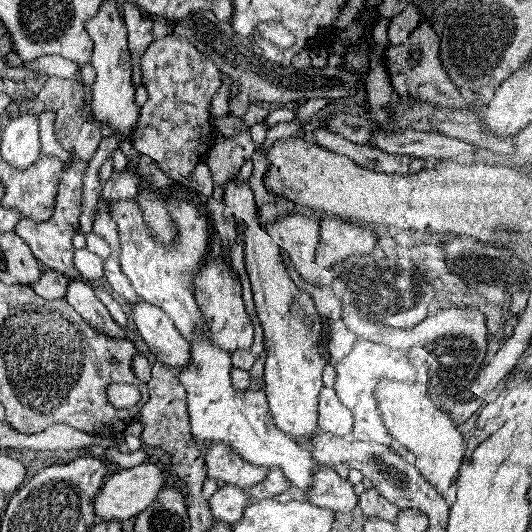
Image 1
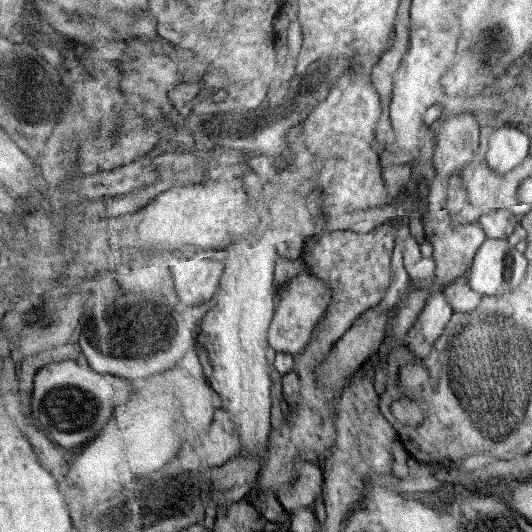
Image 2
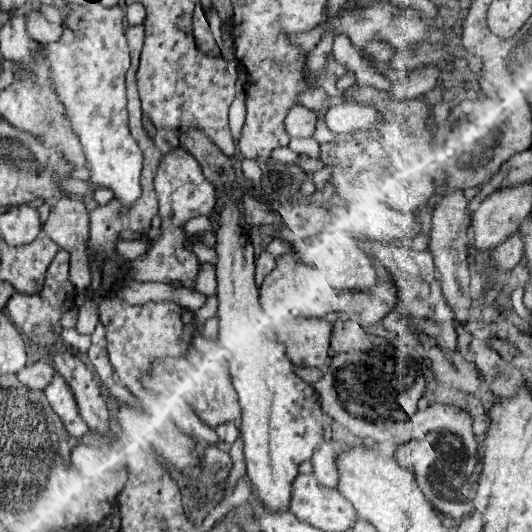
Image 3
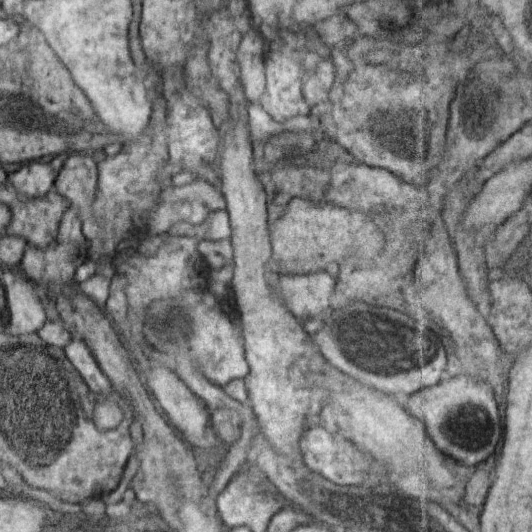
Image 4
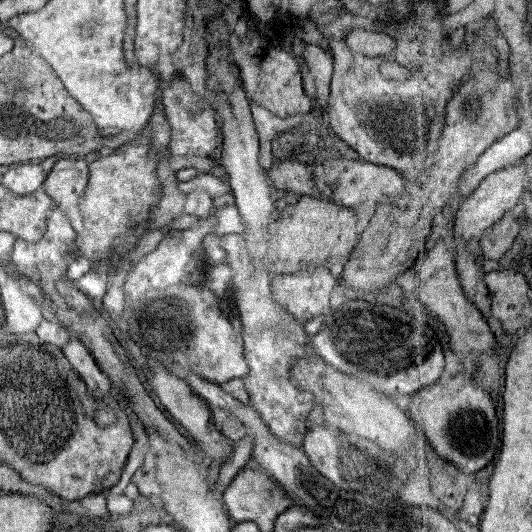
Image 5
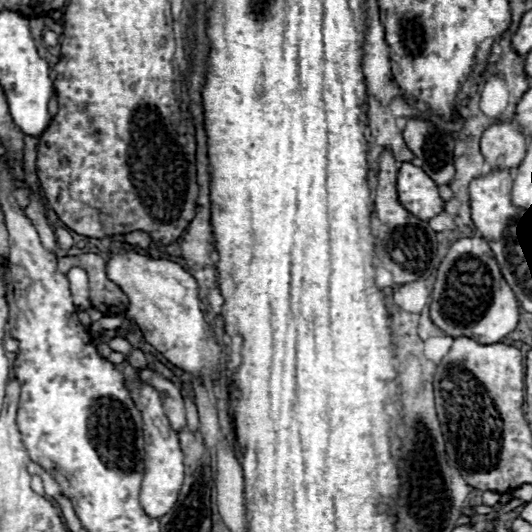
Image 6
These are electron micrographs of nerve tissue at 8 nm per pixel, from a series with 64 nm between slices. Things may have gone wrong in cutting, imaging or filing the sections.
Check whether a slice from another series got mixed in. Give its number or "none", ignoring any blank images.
6

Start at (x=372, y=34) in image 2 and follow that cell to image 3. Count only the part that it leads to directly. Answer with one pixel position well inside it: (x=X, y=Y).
(x=181, y=89)

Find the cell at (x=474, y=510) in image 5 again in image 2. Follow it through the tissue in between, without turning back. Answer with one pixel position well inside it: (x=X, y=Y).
(x=45, y=450)

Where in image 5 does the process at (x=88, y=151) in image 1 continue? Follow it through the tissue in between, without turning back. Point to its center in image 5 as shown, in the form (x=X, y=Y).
(x=67, y=181)

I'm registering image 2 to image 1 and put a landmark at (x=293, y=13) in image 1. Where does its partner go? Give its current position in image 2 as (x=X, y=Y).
(x=232, y=63)

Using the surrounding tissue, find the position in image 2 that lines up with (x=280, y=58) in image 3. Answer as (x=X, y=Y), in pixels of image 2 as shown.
(x=242, y=9)

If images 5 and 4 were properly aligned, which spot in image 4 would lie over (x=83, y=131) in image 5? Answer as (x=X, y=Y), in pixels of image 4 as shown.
(x=90, y=126)

